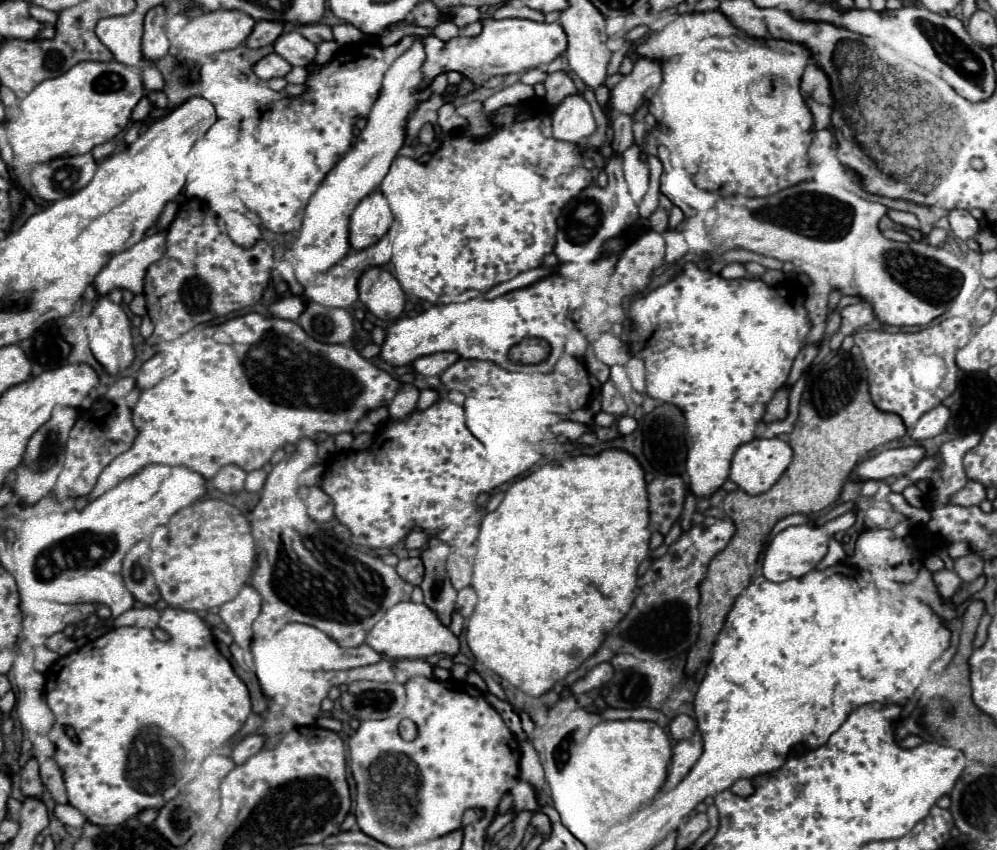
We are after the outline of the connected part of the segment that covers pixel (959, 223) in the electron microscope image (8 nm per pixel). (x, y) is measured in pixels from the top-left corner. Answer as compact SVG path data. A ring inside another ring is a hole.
M954 209L948 213L948 221L950 221L952 235L956 235L962 241L966 241L978 233L978 221L970 215L970 211Z

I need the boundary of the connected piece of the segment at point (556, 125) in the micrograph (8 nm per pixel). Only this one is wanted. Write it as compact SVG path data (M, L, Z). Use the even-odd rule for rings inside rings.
M582 95L566 97L552 115L554 139L580 143L594 133L594 117Z

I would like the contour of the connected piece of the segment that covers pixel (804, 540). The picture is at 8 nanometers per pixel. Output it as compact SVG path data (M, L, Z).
M798 525L798 527L788 527L784 531L780 531L768 545L764 559L762 559L762 575L768 581L788 581L792 577L802 577L806 573L810 573L828 553L828 539L830 539L830 529L828 525L818 525L818 527L810 527L810 525Z

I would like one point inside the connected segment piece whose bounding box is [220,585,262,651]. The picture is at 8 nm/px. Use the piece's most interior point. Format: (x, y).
(238, 615)

